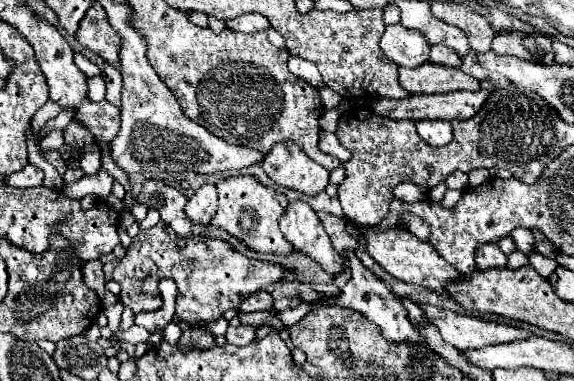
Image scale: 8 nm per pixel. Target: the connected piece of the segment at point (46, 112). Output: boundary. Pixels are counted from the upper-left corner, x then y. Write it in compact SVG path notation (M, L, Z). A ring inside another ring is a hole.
M51 100L45 104L45 106L41 106L39 110L37 110L37 114L33 116L33 120L31 120L31 126L33 126L33 132L35 132L35 136L37 136L37 132L39 132L39 128L43 128L49 120L53 120L57 114L61 112L61 108L59 106L55 106Z

